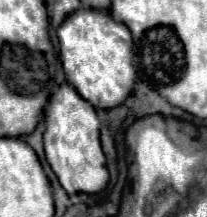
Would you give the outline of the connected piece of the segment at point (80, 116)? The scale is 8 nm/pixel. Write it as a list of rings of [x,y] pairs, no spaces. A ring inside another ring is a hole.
[[[60,84],[60,88],[52,94],[50,102],[44,108],[44,152],[50,168],[58,176],[62,188],[68,194],[100,192],[108,184],[106,158],[100,146],[100,122],[90,102],[86,102],[74,86]]]

